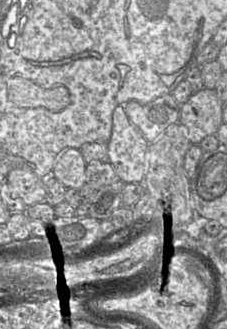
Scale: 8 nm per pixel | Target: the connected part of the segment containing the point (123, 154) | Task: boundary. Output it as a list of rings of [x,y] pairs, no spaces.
[[[123,106],[113,112],[107,160],[123,183],[141,183],[147,169],[149,142],[130,122]]]

